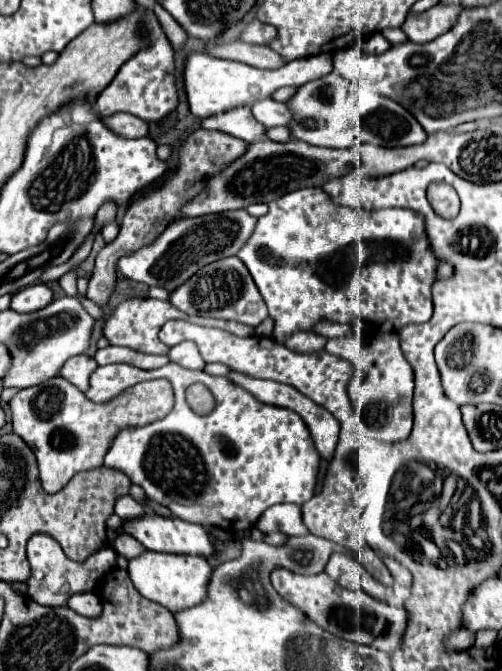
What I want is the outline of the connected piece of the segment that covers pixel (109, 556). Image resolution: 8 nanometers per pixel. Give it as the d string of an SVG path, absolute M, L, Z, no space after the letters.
M35 533L27 541L27 557L31 563L31 577L27 581L27 587L29 587L27 595L33 601L37 601L39 605L47 605L47 607L67 605L69 597L73 597L77 593L93 591L97 581L117 565L117 553L111 547L103 547L99 553L91 555L85 563L75 563L63 553L59 543L45 533Z

